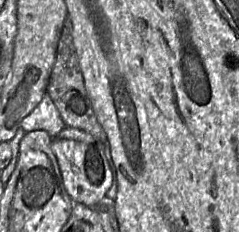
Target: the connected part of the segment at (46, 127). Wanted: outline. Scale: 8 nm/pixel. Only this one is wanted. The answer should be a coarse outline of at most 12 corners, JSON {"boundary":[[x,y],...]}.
{"boundary":[[48,93],[20,124],[57,137],[65,124]]}

